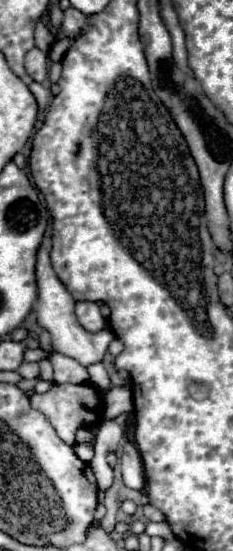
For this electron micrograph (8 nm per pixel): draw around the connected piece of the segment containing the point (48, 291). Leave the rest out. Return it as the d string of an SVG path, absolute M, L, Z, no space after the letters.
M46 238L38 250L38 264L36 264L36 276L38 276L38 300L36 300L36 316L38 316L38 324L42 328L46 328L52 336L52 348L54 352L60 352L68 358L74 358L76 362L80 362L82 366L90 366L96 364L104 358L108 344L114 340L114 334L110 330L100 330L96 334L86 332L76 316L74 316L74 300L68 294L68 290L64 288L64 284L56 278L52 264L50 264L50 240Z

